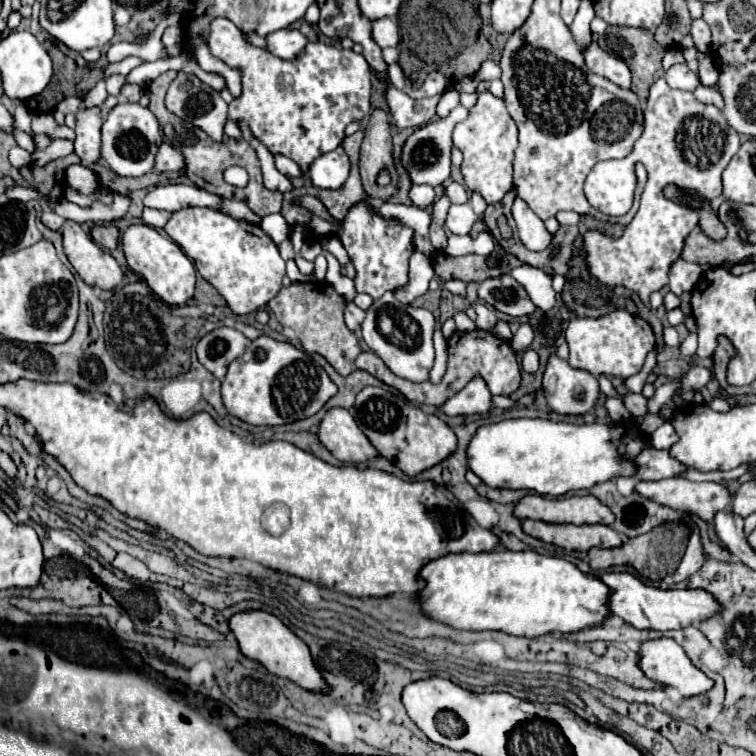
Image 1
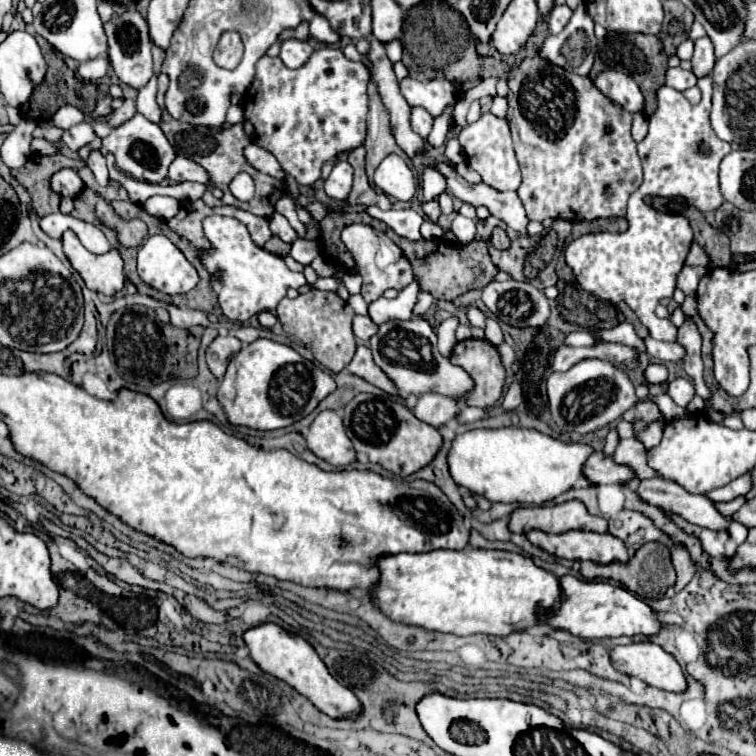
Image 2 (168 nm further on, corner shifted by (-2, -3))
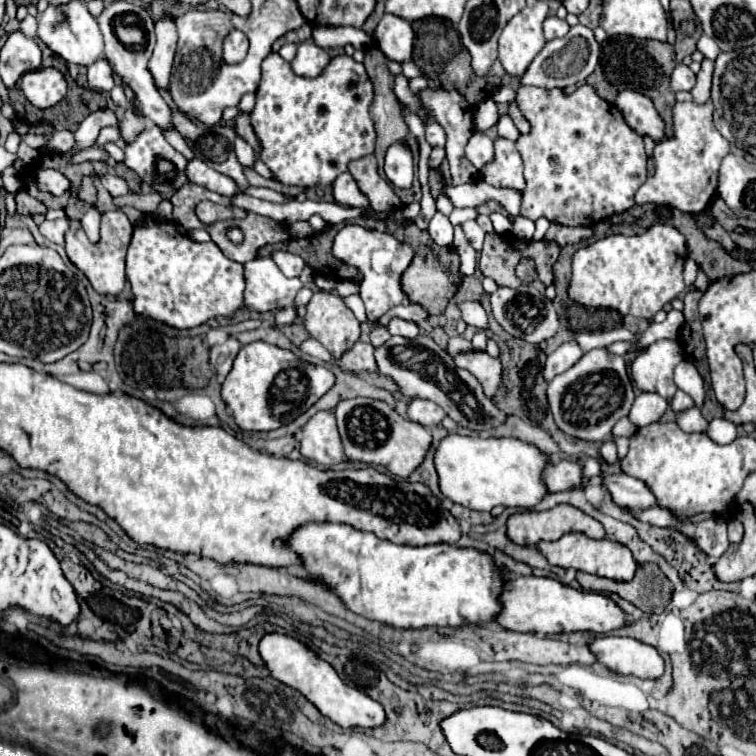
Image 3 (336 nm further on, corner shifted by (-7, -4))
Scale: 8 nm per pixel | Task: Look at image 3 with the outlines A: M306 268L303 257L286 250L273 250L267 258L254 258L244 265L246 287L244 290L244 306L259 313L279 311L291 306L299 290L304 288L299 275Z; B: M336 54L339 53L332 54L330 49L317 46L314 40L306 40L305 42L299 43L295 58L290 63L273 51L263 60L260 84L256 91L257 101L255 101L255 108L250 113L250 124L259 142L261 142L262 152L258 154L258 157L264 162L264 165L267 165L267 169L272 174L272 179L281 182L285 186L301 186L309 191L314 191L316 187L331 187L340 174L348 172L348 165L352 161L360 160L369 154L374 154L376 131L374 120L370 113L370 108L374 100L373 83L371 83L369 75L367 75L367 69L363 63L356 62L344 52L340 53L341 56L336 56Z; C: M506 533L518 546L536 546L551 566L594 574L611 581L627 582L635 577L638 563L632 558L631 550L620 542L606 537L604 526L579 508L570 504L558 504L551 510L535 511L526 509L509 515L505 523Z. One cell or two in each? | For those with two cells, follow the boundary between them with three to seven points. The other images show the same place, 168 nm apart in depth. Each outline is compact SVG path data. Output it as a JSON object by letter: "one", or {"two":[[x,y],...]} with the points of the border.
{"A":{"two":[[270,256],[270,259],[286,277],[297,277]]},"B":{"two":[[333,54],[324,69],[315,77],[299,75],[292,69],[290,62]]},"C":{"two":[[606,537],[594,538],[570,531],[557,539],[541,540],[536,547]]}}

